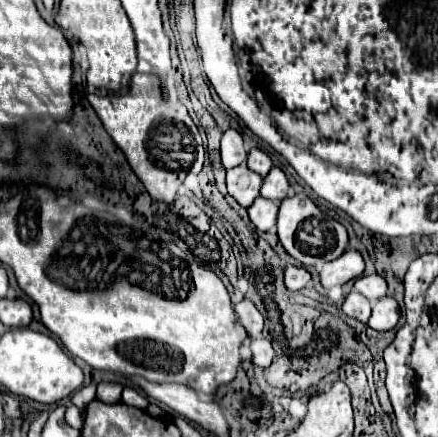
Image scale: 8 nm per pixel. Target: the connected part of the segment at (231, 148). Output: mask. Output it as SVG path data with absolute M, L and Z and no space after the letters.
M228 128L222 136L222 146L220 146L220 154L222 154L222 166L226 170L240 166L246 162L246 150L244 150L244 140L240 136L238 130Z

